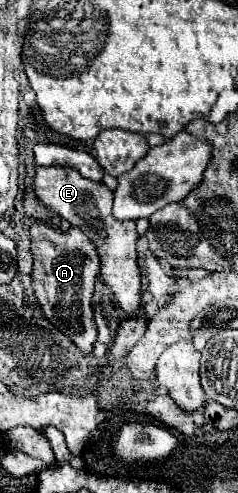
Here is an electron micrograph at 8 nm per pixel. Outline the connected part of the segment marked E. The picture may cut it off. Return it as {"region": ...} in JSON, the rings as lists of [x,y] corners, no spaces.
{"region":[[[36,167],[34,175],[34,193],[36,199],[54,209],[62,219],[70,221],[74,227],[82,229],[88,239],[98,247],[100,255],[100,273],[98,279],[114,293],[120,309],[134,317],[142,309],[142,275],[138,267],[136,243],[140,239],[134,221],[118,221],[112,215],[112,191],[106,185],[92,183],[82,177],[72,167]]]}

